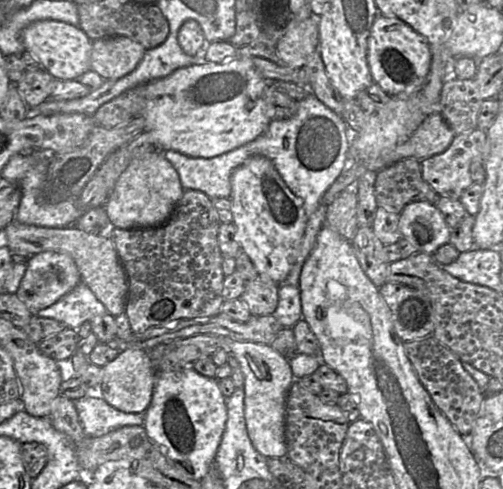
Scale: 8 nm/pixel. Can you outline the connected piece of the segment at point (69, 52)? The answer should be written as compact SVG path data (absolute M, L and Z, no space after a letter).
M56 20L36 21L23 30L22 41L25 50L30 51L39 61L41 68L55 79L76 80L91 69L93 42L79 26Z

